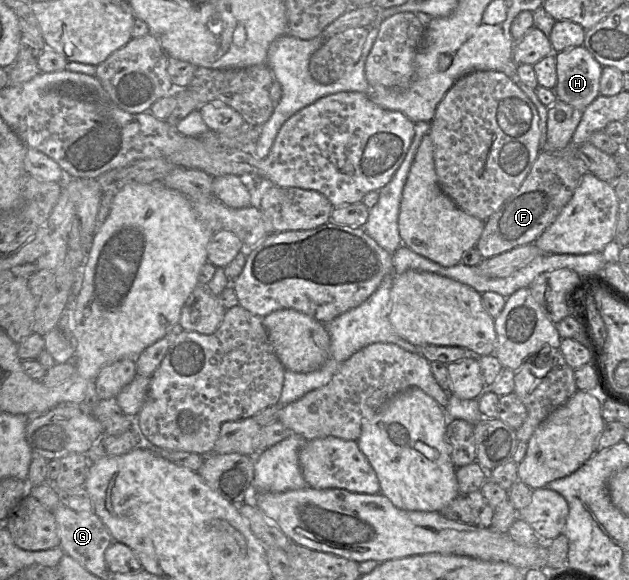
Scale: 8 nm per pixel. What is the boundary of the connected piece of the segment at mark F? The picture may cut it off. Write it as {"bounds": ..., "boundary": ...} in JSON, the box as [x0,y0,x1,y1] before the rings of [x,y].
{"bounds":[475,150,582,259],"boundary":[[[541,150],[518,191],[485,221],[475,246],[482,258],[488,259],[534,243],[569,202],[582,175],[564,158],[552,154],[552,151]]]}

